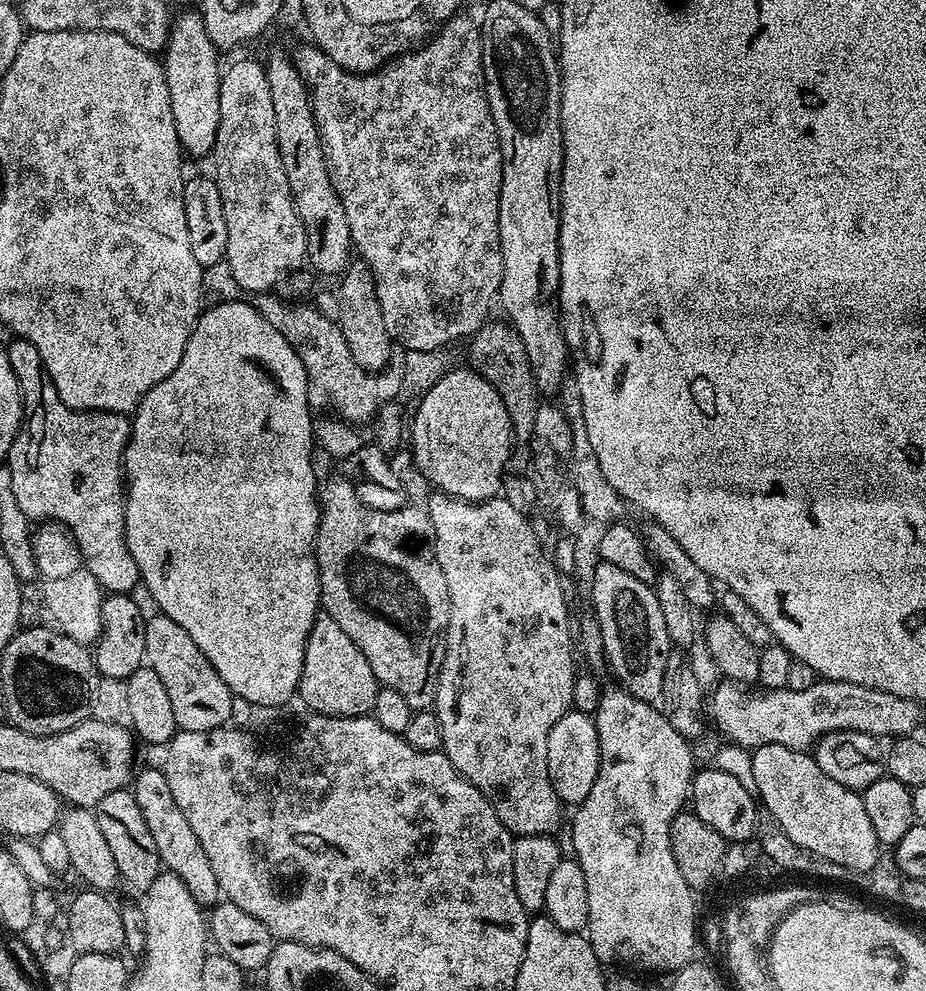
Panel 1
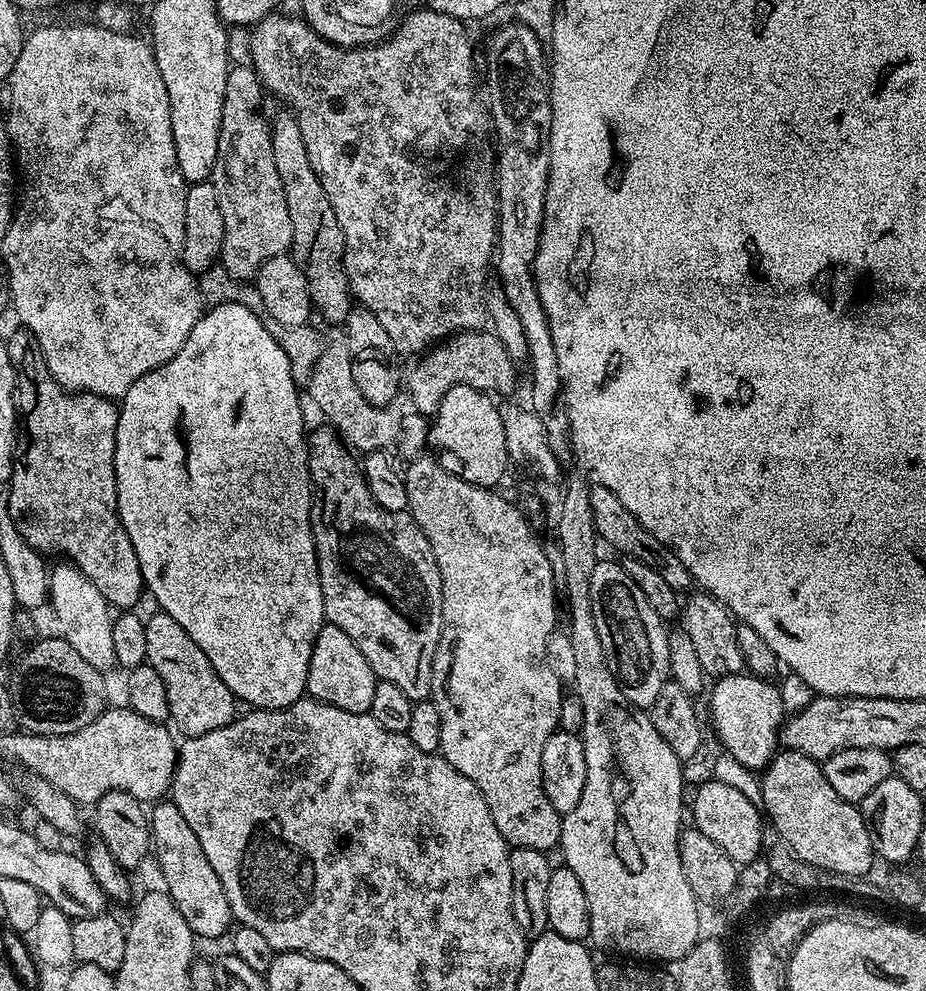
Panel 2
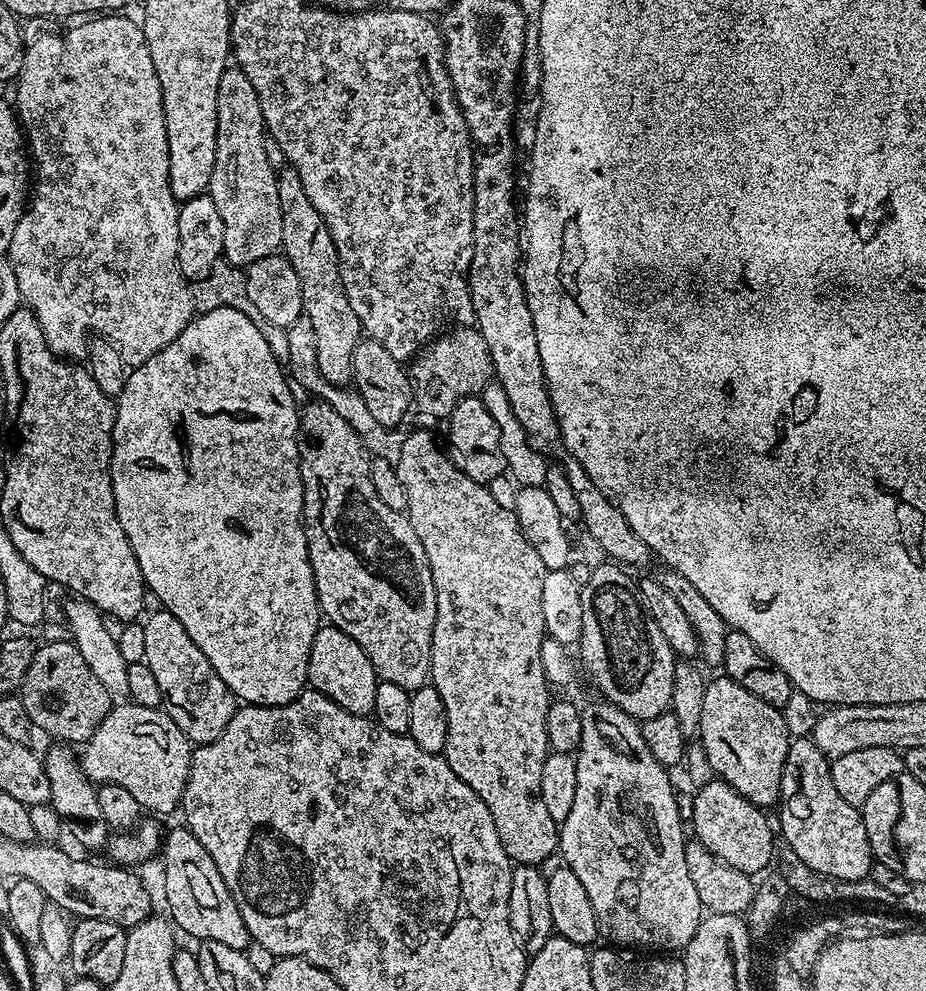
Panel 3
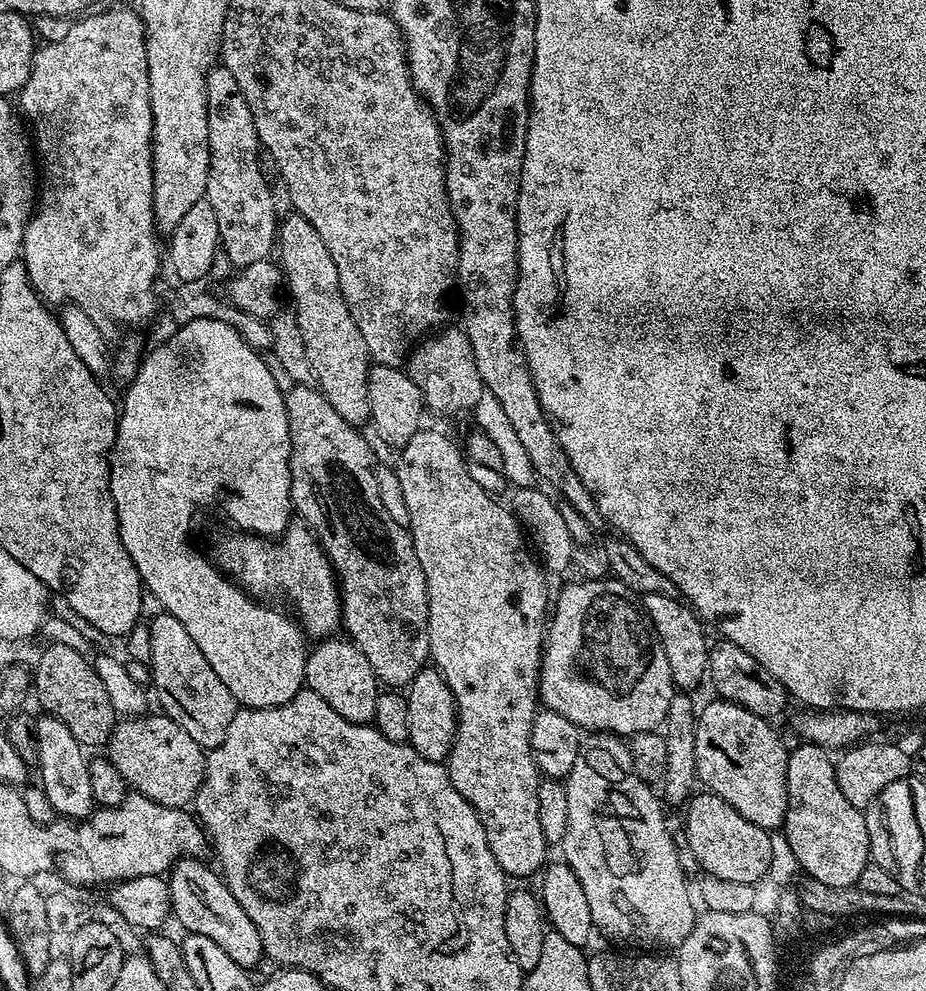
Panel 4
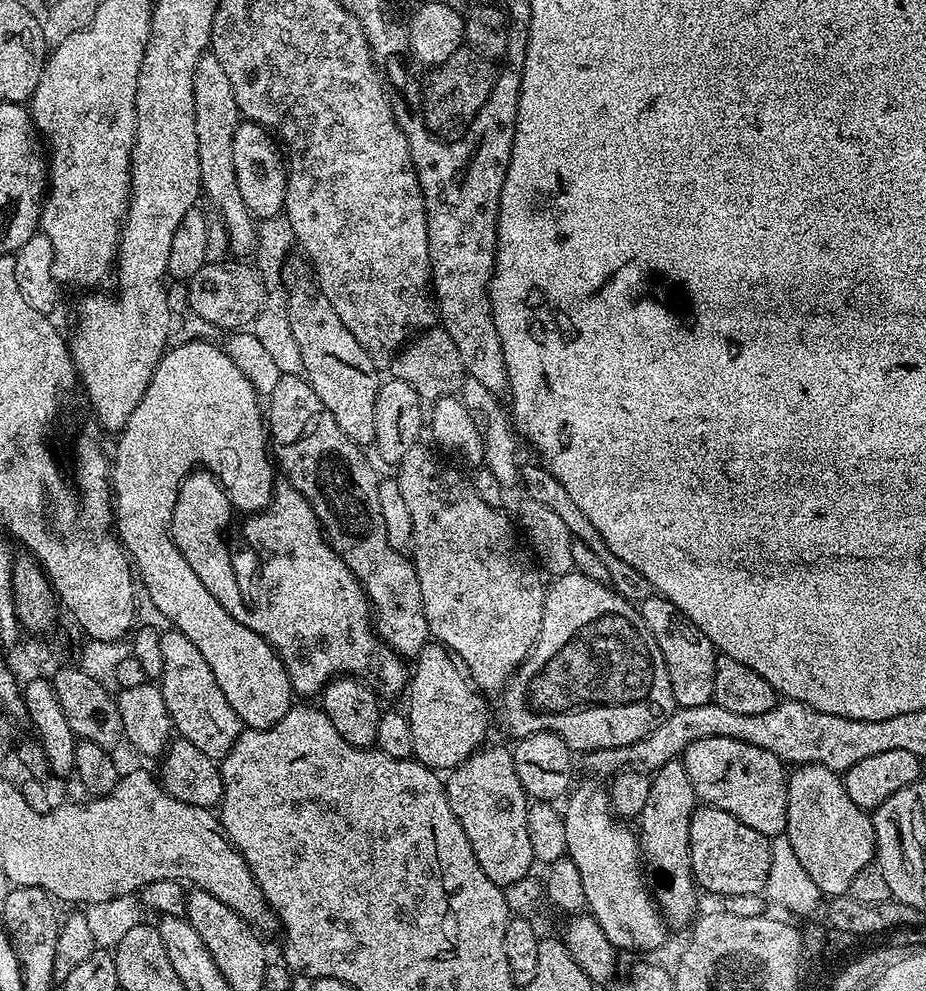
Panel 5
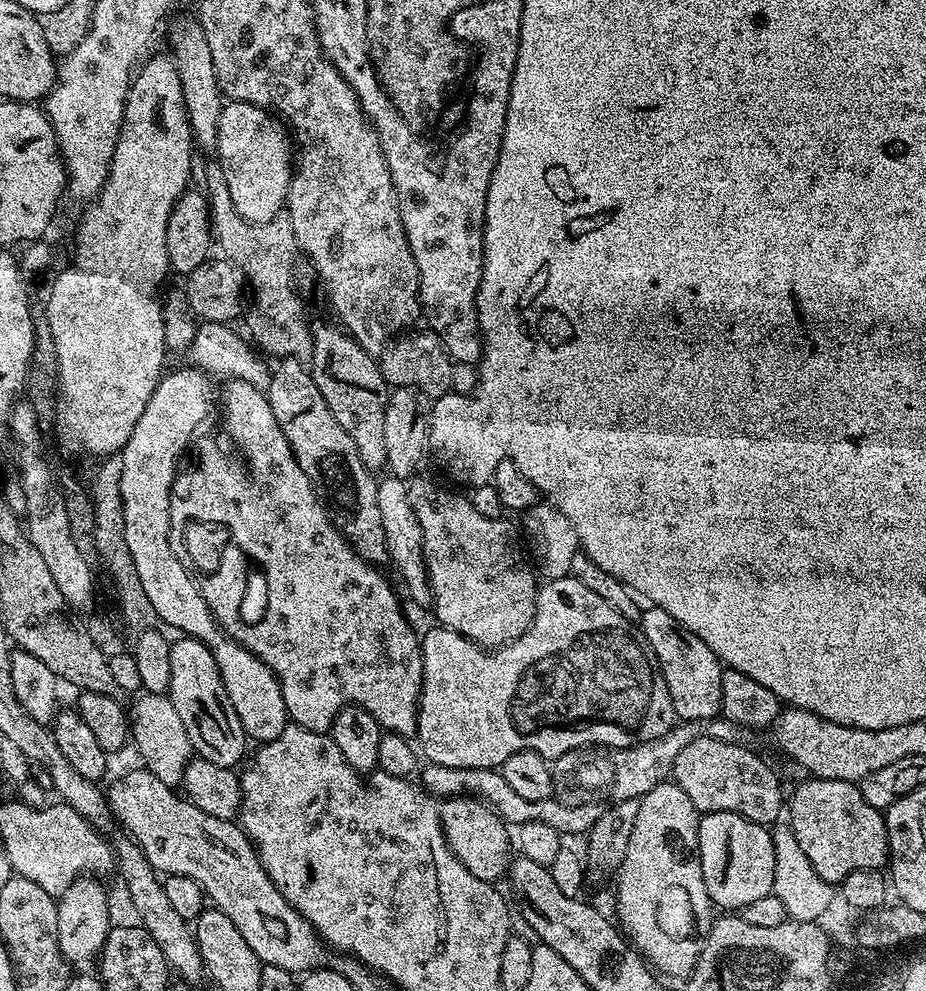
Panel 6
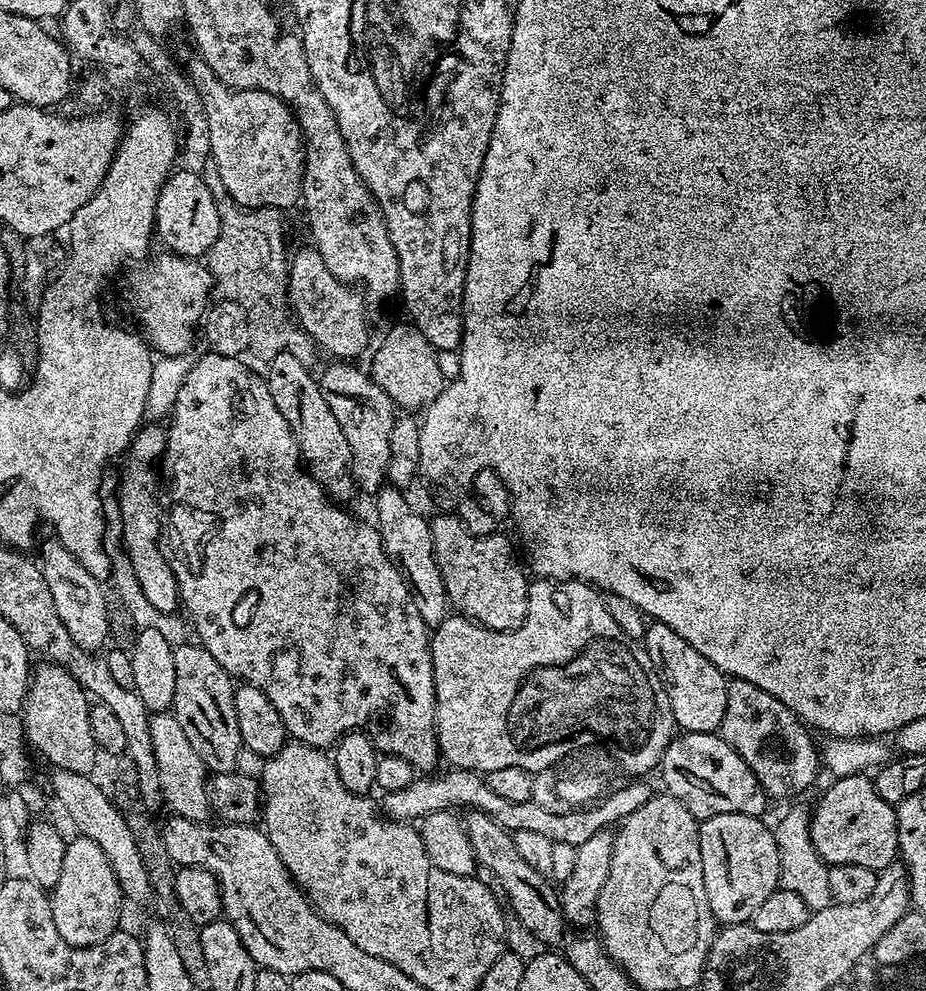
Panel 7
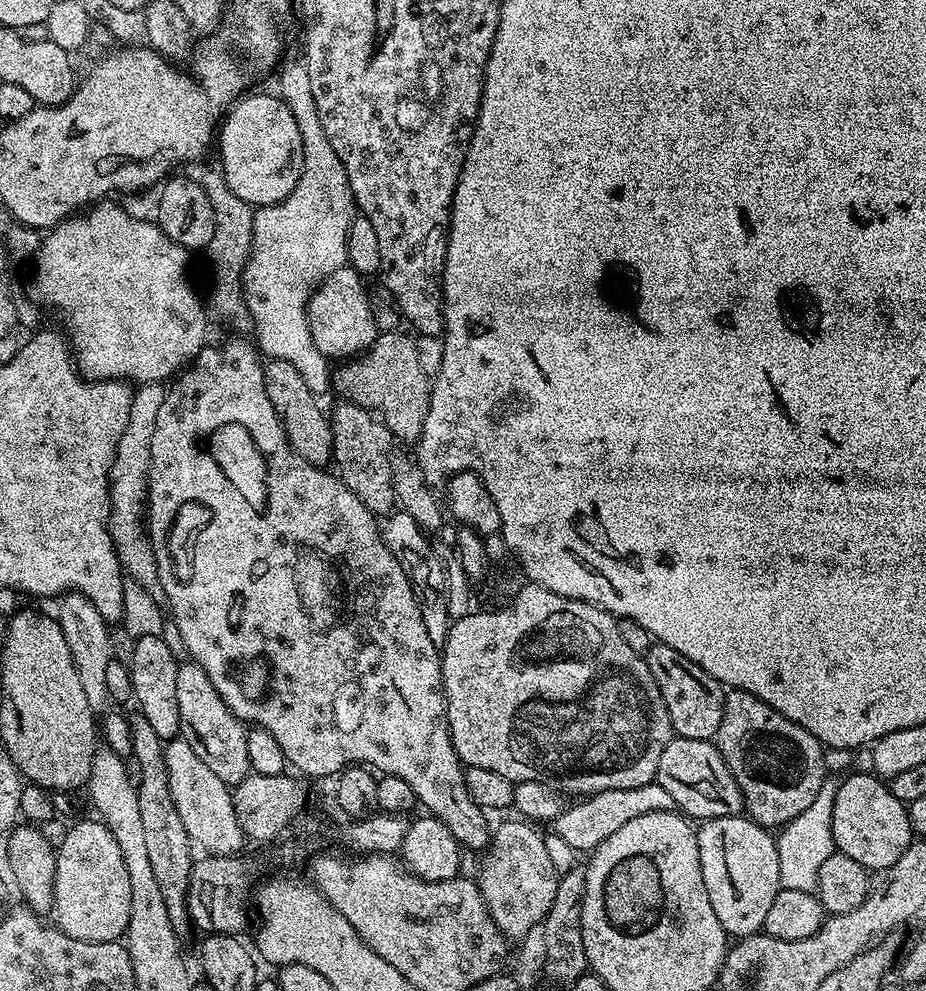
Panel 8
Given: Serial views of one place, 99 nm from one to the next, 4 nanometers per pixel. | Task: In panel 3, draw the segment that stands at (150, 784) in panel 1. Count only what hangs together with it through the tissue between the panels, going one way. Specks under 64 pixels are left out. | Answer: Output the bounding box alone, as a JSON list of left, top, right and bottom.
[162,826,253,952]

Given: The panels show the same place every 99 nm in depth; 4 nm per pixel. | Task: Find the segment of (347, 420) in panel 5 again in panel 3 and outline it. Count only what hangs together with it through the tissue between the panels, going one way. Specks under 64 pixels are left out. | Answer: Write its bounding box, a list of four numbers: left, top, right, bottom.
[276,166,362,386]

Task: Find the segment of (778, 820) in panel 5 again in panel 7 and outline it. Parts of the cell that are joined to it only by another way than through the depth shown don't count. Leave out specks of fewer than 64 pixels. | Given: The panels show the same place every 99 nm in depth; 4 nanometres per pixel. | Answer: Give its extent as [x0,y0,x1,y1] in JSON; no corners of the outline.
[659,732,770,822]

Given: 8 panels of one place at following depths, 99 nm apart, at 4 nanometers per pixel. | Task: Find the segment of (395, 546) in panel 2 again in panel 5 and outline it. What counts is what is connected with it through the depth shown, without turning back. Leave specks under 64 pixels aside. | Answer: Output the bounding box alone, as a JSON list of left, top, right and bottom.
[266,374,430,658]

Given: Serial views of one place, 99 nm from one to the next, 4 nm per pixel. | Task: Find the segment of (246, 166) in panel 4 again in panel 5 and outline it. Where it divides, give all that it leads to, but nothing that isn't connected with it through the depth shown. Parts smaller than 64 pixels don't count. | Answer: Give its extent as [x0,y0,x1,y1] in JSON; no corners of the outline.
[194,56,258,253]

